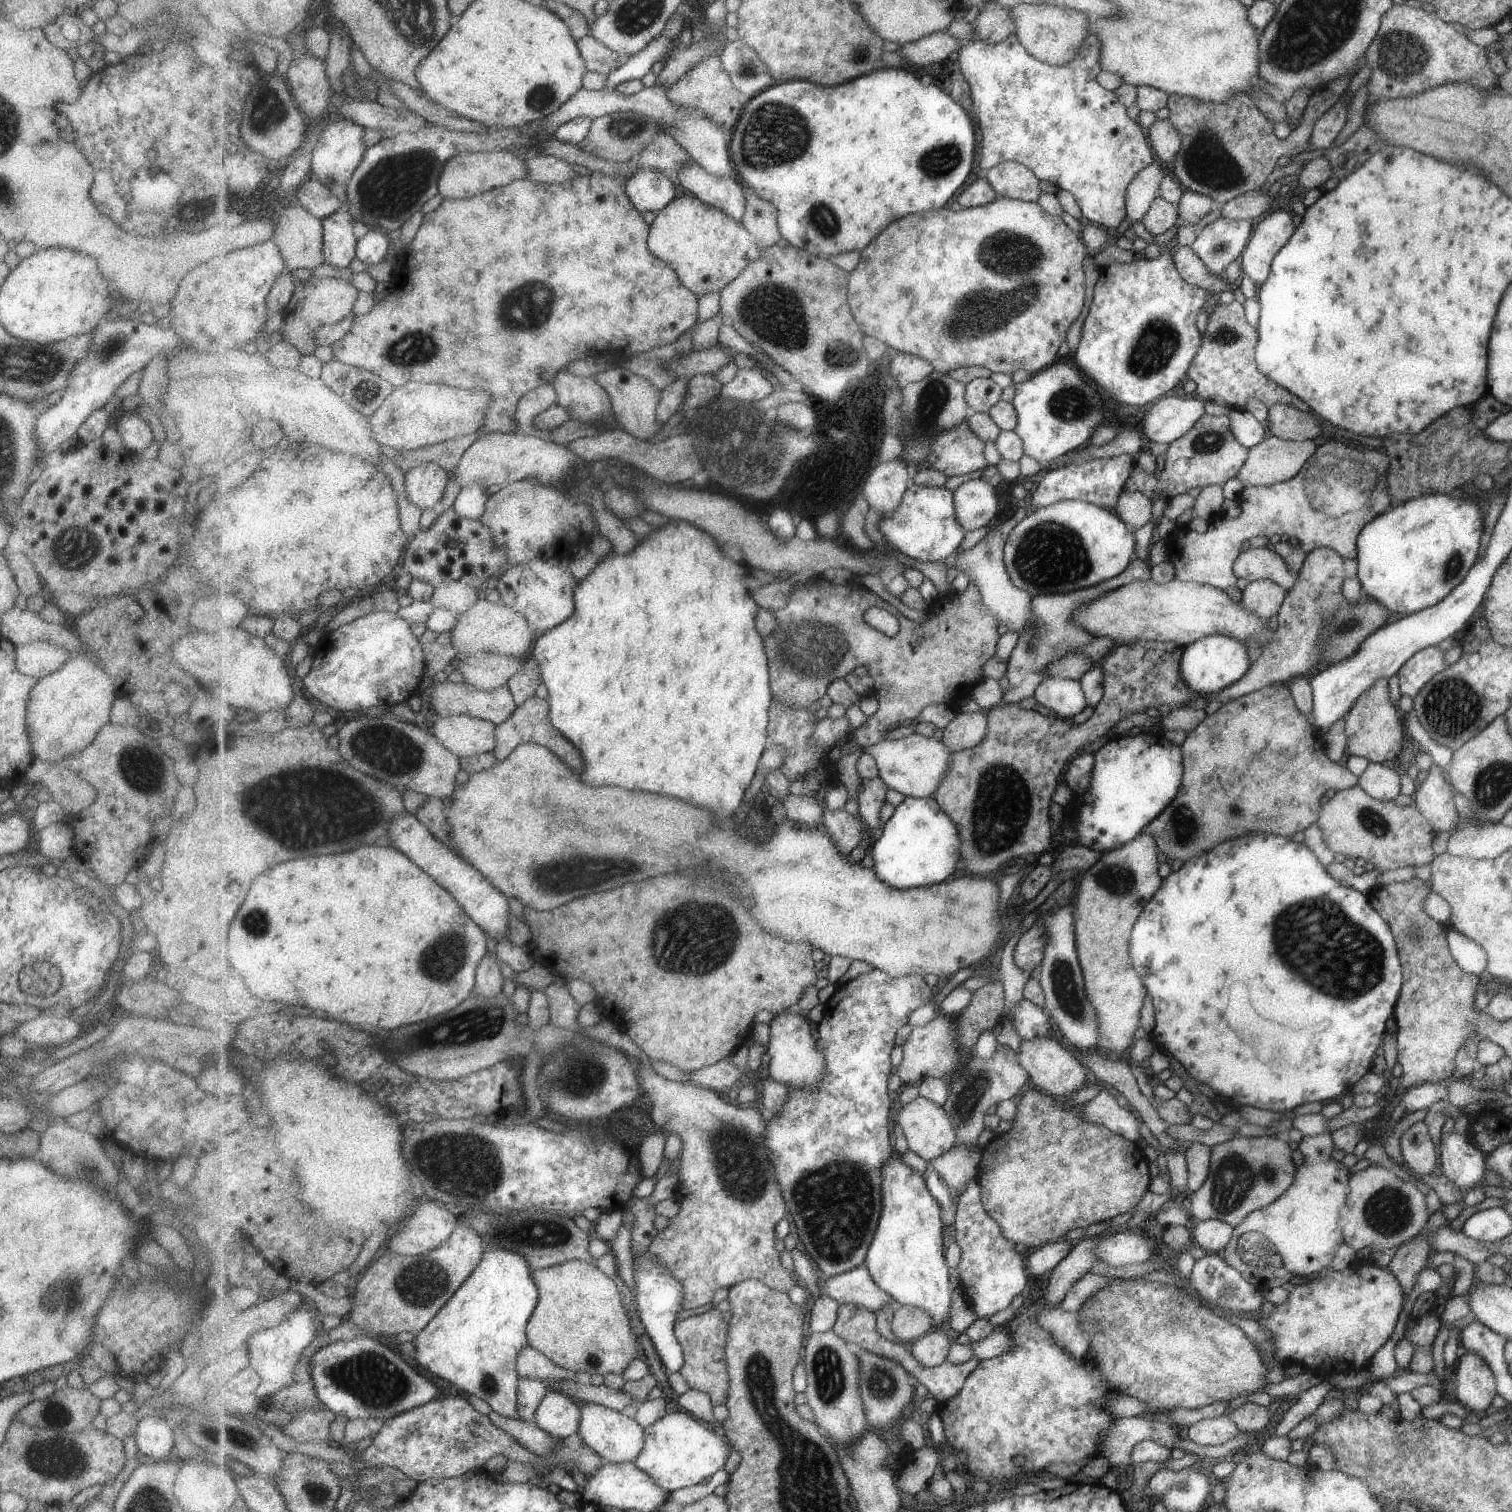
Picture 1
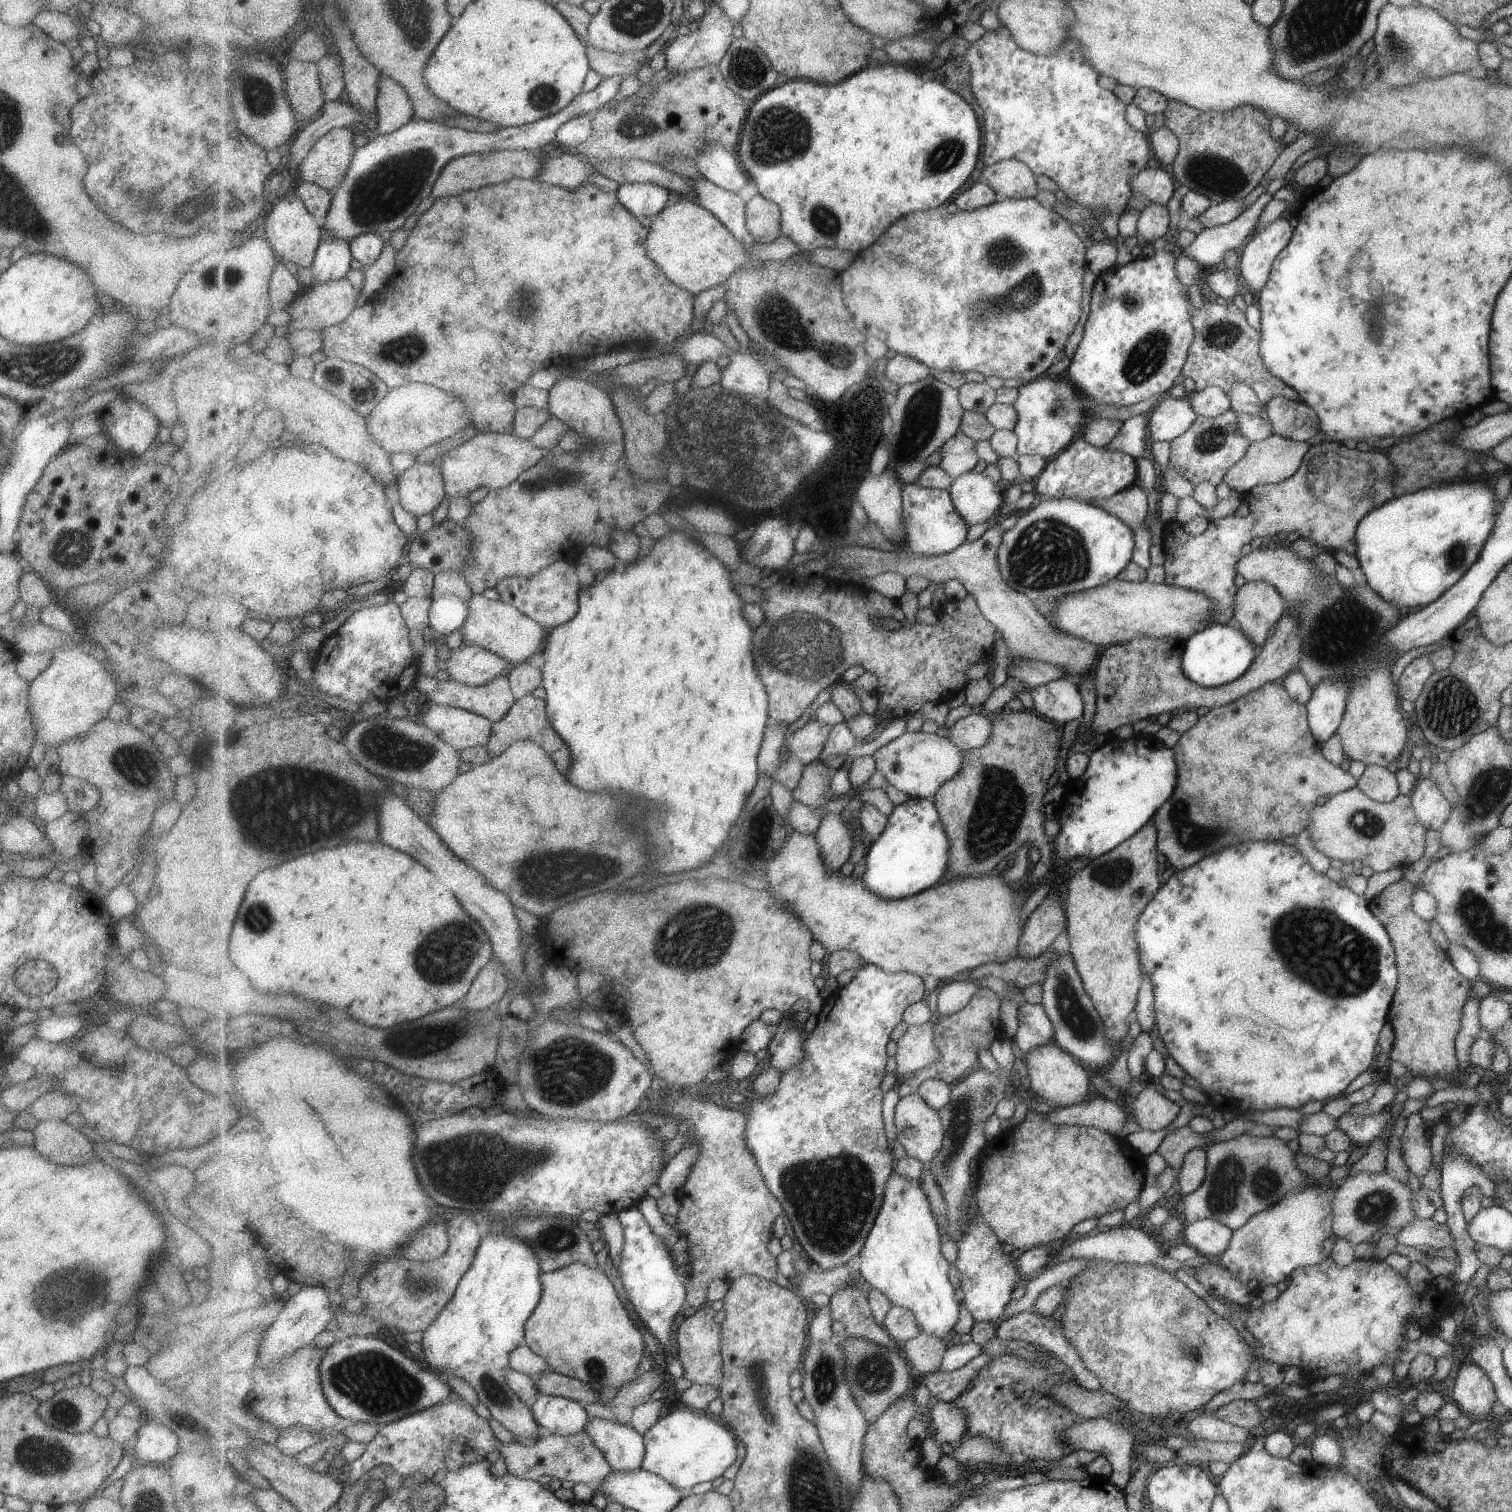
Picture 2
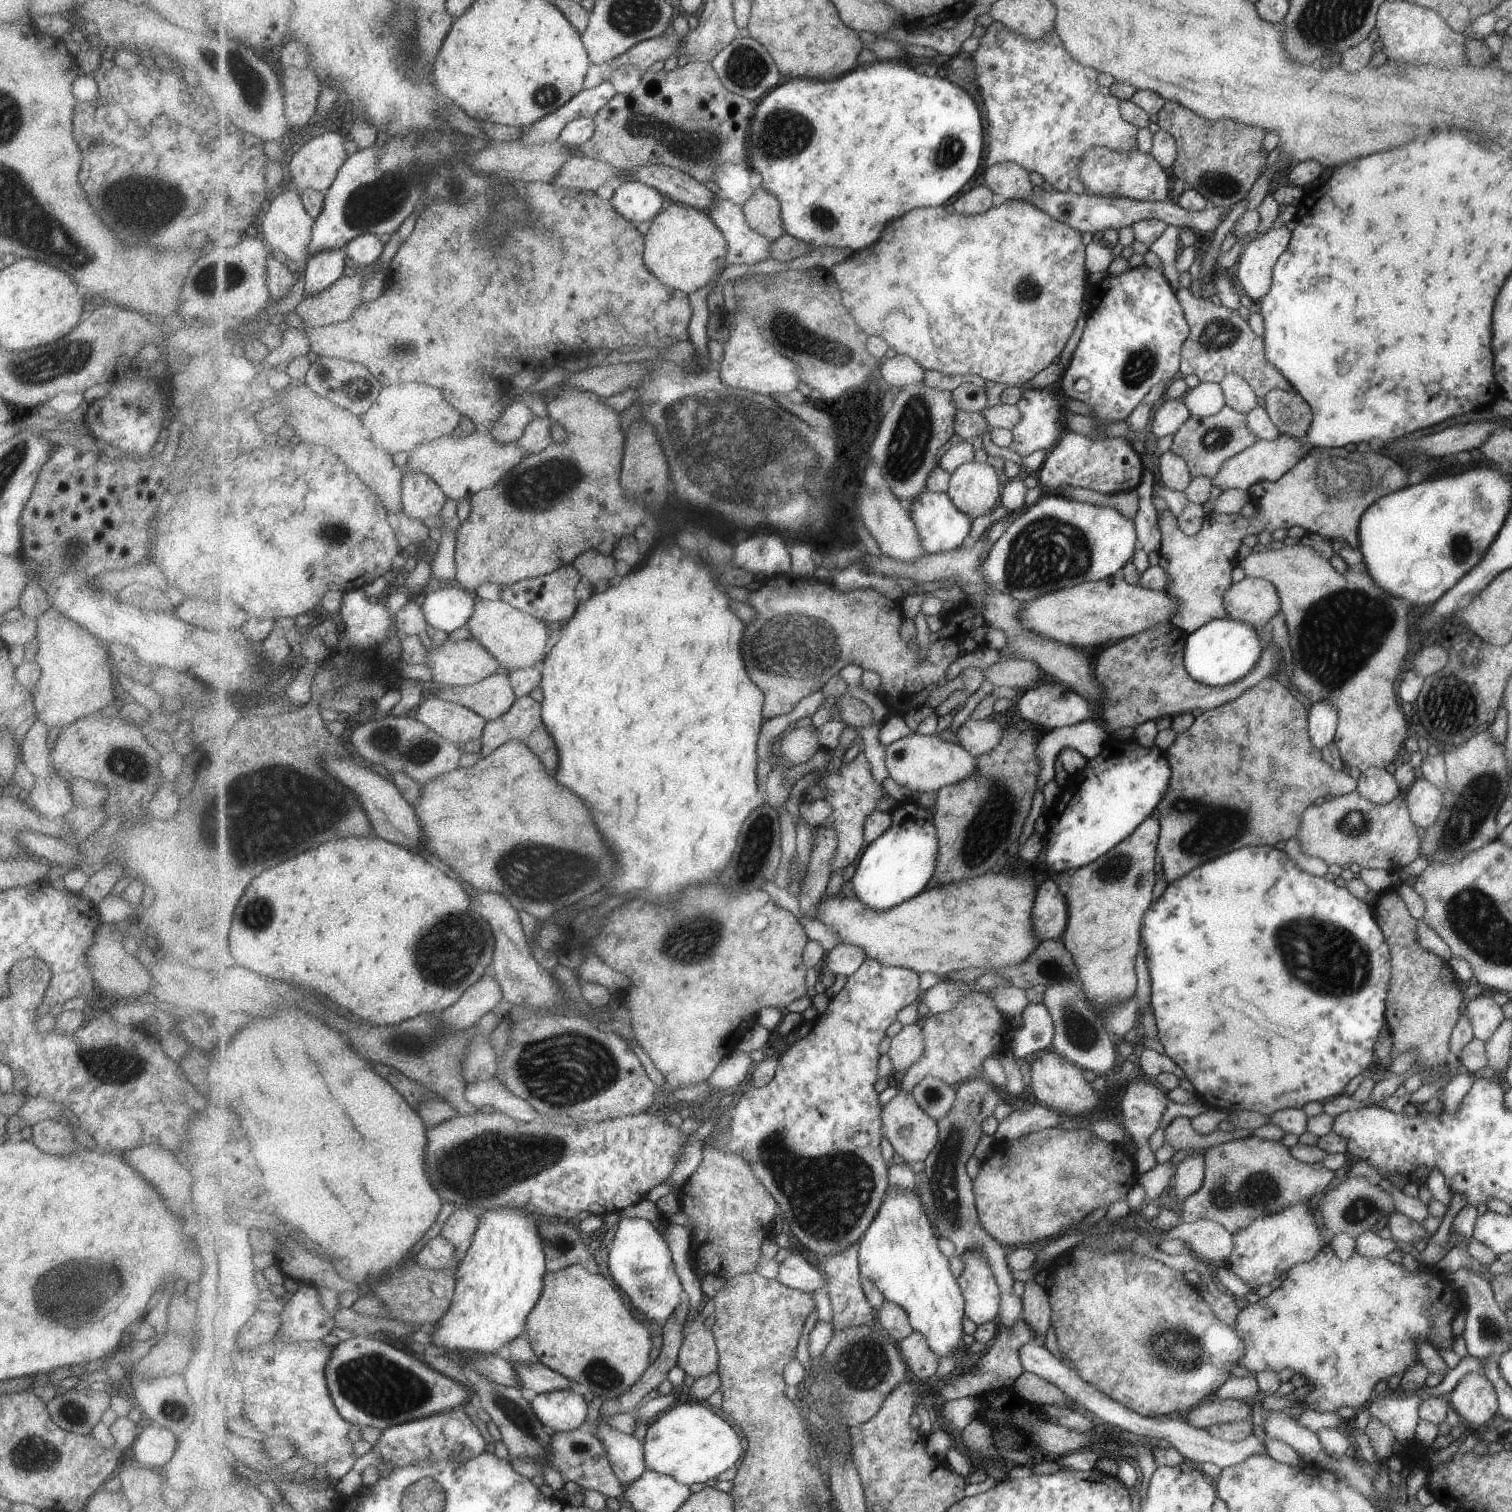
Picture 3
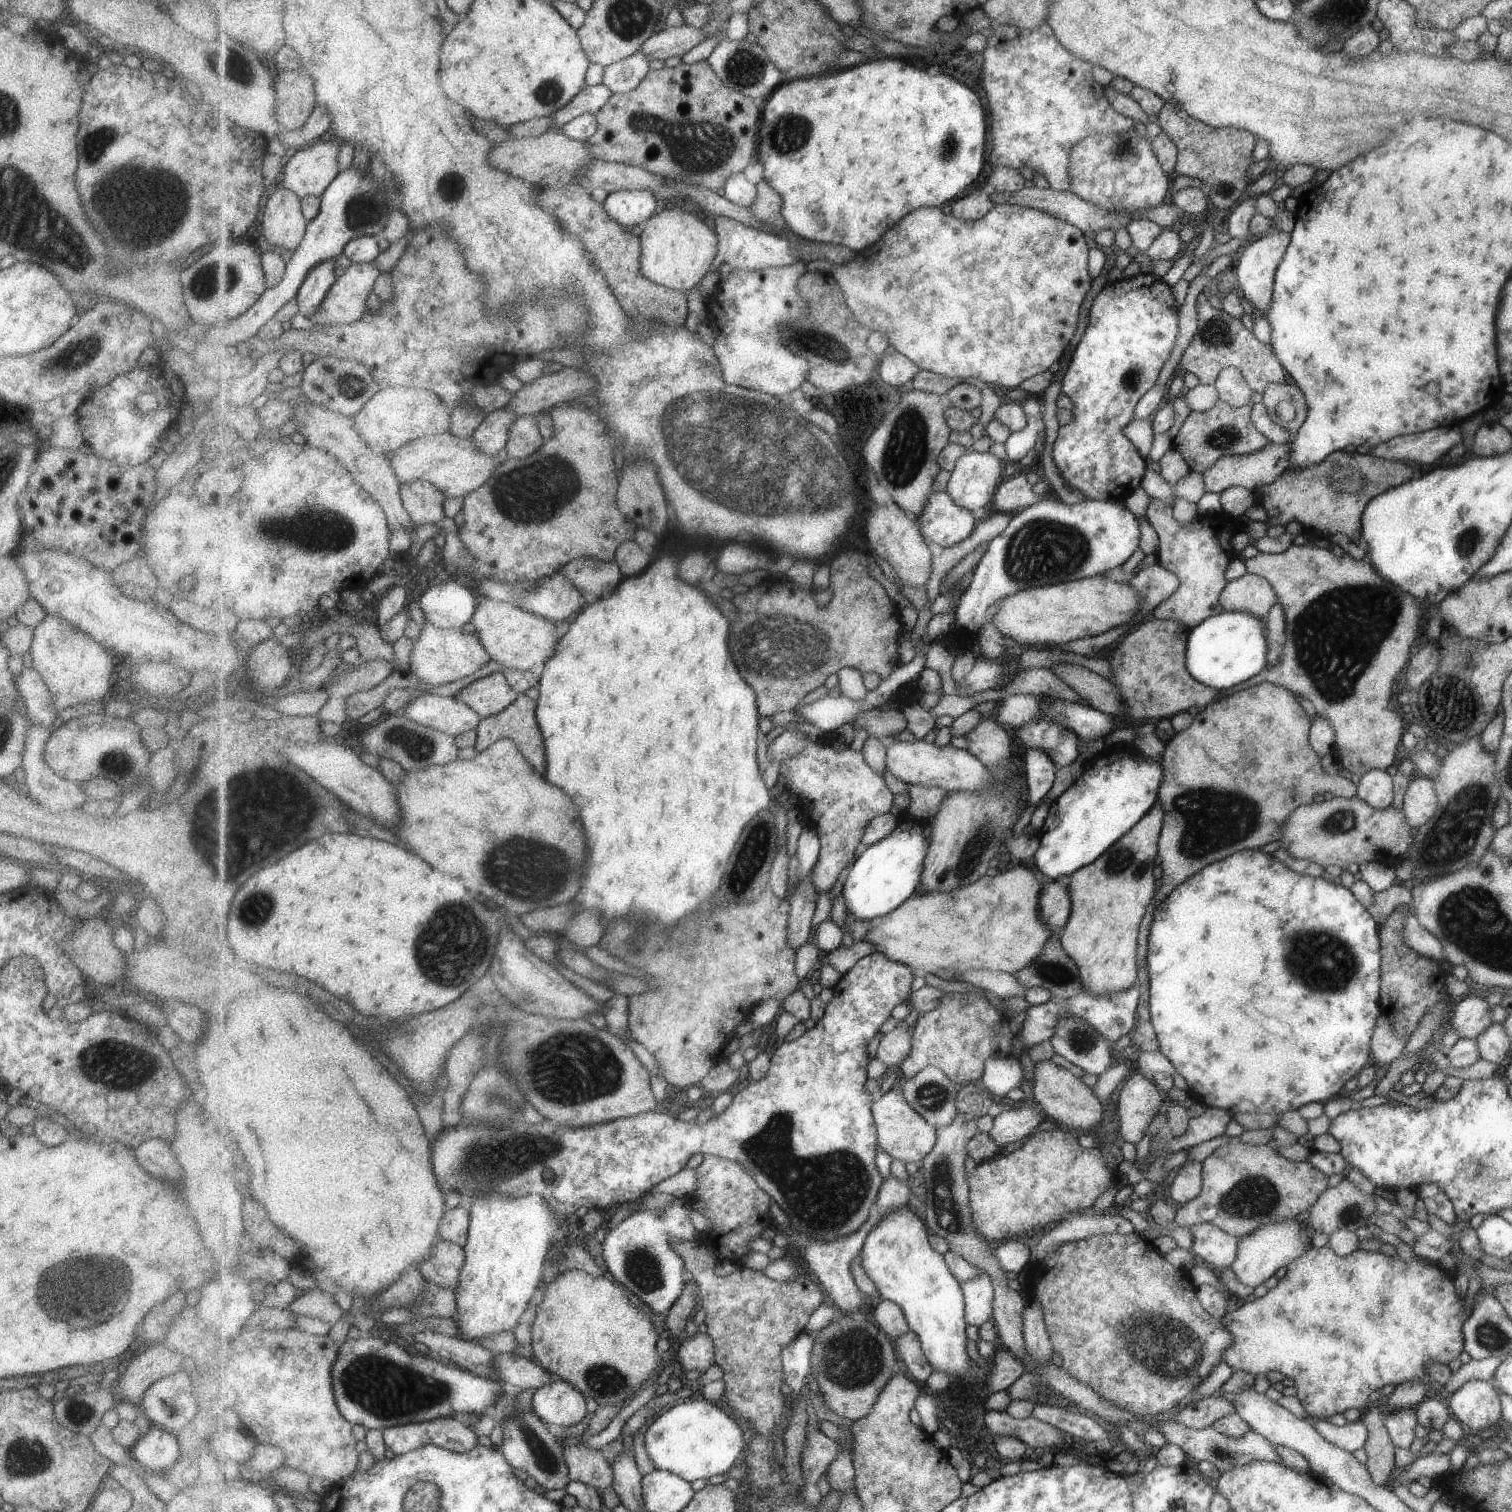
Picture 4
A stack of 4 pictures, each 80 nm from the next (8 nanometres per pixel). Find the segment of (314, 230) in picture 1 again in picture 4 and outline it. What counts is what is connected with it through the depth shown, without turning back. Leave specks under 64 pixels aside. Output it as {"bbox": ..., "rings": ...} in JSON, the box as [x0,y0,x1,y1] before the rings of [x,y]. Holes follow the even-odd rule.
{"bbox":[257,188,308,254],"rings":[[[282,188],[264,201],[257,231],[264,236],[270,247],[291,254],[305,238],[308,224],[302,209],[302,198],[291,189]]]}

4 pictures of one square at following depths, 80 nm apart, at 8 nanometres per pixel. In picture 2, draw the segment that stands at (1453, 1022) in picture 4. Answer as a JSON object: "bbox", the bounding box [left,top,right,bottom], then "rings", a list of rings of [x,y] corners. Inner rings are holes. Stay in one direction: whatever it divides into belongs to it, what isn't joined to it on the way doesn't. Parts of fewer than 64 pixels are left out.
{"bbox":[1479,992,1509,1040],"rings":[[[1491,992],[1479,1000],[1479,1035],[1489,1040],[1489,1036],[1493,1036],[1493,1032],[1497,1032],[1504,1025],[1509,1014],[1509,1006],[1499,998],[1498,992]]]}

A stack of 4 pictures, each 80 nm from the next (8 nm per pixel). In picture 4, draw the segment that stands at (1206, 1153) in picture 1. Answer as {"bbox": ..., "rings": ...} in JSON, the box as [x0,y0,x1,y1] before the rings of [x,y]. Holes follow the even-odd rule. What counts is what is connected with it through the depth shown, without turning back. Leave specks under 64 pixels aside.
{"bbox":[1169,1160,1202,1207],"rings":[[[1187,1160],[1178,1167],[1177,1174],[1169,1186],[1169,1196],[1177,1207],[1199,1194],[1202,1181],[1201,1171],[1202,1163],[1198,1161]]]}

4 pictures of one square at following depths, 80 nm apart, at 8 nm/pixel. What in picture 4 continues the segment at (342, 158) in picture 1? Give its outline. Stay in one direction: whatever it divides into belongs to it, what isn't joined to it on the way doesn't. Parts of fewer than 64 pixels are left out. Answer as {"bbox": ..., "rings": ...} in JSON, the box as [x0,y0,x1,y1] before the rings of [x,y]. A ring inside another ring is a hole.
{"bbox":[283,140,339,198],"rings":[[[320,140],[307,147],[299,148],[290,157],[283,168],[283,188],[291,189],[301,198],[307,195],[321,197],[329,185],[338,177],[339,172],[339,146],[331,140]]]}

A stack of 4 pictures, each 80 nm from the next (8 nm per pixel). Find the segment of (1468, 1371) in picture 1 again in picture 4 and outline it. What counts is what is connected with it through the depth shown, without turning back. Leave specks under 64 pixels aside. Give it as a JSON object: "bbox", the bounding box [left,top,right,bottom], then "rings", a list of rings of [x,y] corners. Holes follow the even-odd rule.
{"bbox":[1445,1379,1505,1438],"rings":[[[1471,1379],[1465,1381],[1455,1392],[1445,1400],[1451,1416],[1459,1422],[1460,1426],[1472,1438],[1482,1437],[1485,1430],[1495,1423],[1505,1424],[1501,1420],[1501,1405],[1499,1392],[1491,1381]]]}

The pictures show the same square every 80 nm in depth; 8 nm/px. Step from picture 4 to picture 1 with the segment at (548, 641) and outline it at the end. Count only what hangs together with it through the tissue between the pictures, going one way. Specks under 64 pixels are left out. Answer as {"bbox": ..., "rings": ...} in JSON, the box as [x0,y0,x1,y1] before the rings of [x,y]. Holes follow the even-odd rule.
{"bbox":[453,598,537,658],"rings":[[[480,598],[471,603],[471,608],[461,613],[459,624],[453,628],[453,642],[457,646],[460,656],[473,656],[479,652],[503,654],[503,656],[517,656],[517,658],[531,658],[532,650],[537,642],[533,624],[521,612],[509,608],[504,603],[495,603],[487,598]]]}

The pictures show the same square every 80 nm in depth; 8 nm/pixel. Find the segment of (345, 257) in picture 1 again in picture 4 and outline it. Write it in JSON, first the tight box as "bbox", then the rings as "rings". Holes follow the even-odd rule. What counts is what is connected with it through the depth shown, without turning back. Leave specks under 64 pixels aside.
{"bbox":[296,259,337,318],"rings":[[[333,259],[320,262],[311,269],[296,298],[297,312],[310,318],[327,296],[329,289],[337,282],[337,267]]]}

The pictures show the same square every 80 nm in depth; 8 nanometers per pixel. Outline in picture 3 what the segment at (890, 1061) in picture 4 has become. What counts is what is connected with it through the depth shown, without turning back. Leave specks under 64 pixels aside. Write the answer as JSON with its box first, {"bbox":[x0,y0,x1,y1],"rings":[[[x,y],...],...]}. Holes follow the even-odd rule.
{"bbox":[887,1022,926,1072],"rings":[[[923,1022],[905,1025],[892,1039],[887,1051],[893,1068],[907,1072],[926,1051]]]}

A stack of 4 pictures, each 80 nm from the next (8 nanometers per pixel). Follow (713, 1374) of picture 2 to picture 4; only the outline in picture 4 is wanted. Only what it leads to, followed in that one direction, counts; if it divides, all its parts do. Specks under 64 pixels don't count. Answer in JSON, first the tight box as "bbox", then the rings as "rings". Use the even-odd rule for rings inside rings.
{"bbox":[676,1332,716,1373],"rings":[[[696,1332],[691,1337],[686,1336],[677,1346],[676,1364],[683,1371],[695,1371],[706,1373],[713,1365],[716,1364],[716,1346],[713,1337],[708,1333]]]}

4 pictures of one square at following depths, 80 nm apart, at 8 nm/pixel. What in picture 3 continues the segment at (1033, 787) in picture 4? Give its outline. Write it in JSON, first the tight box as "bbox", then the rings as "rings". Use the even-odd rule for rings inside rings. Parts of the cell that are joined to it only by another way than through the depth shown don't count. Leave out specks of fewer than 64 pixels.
{"bbox":[1017,718,1108,845],"rings":[[[1091,718],[1082,720],[1071,726],[1055,727],[1051,731],[1045,733],[1041,738],[1041,744],[1037,744],[1037,764],[1041,764],[1041,772],[1037,772],[1037,796],[1033,796],[1033,812],[1029,812],[1029,820],[1025,820],[1025,832],[1021,832],[1021,838],[1017,840],[1018,845],[1025,844],[1030,834],[1038,829],[1041,817],[1041,808],[1043,807],[1043,786],[1054,779],[1054,761],[1056,755],[1063,747],[1068,747],[1078,751],[1087,760],[1095,757],[1099,754],[1101,747],[1104,745],[1105,740],[1108,739],[1108,733],[1106,733],[1097,722],[1094,722]]]}

